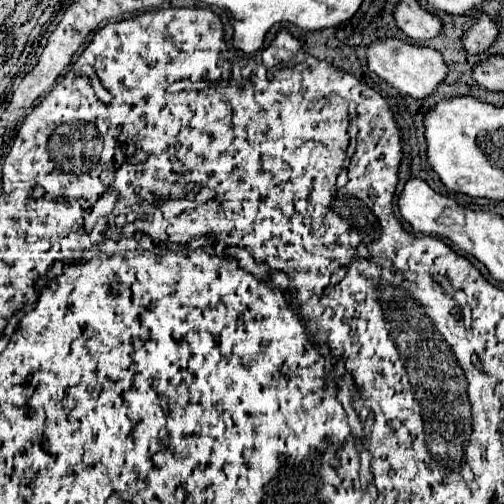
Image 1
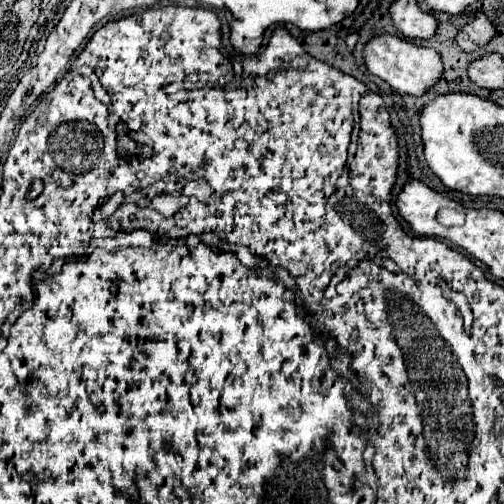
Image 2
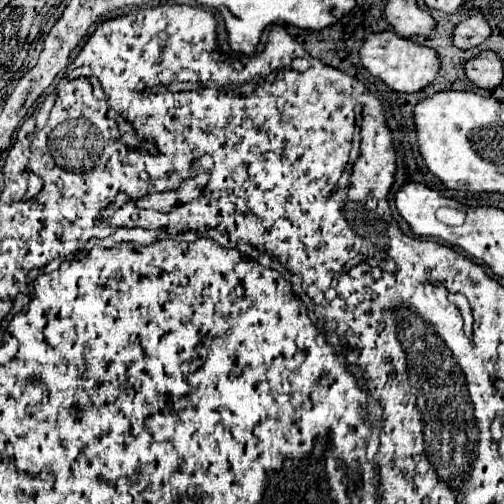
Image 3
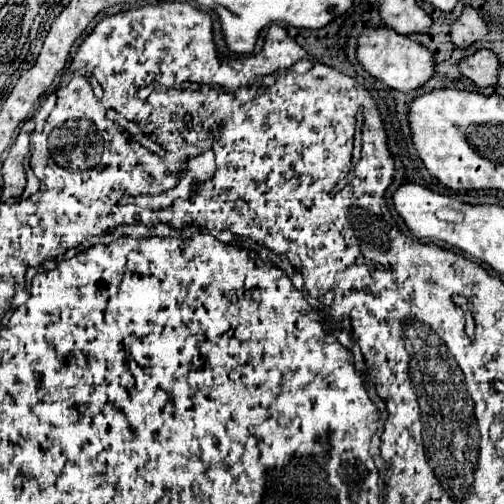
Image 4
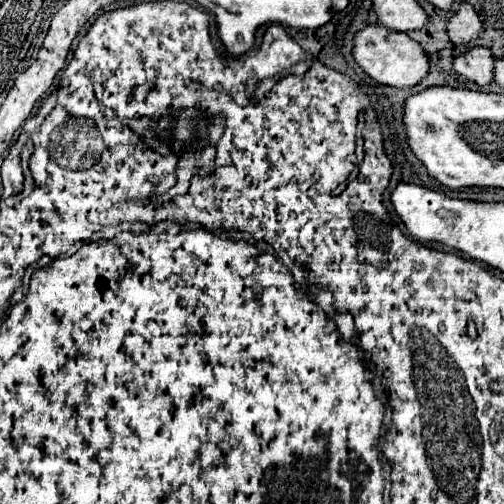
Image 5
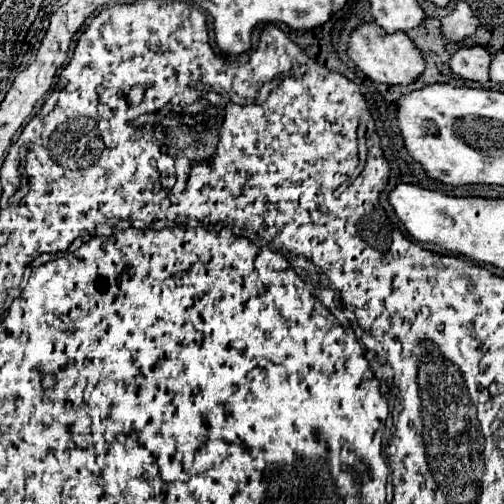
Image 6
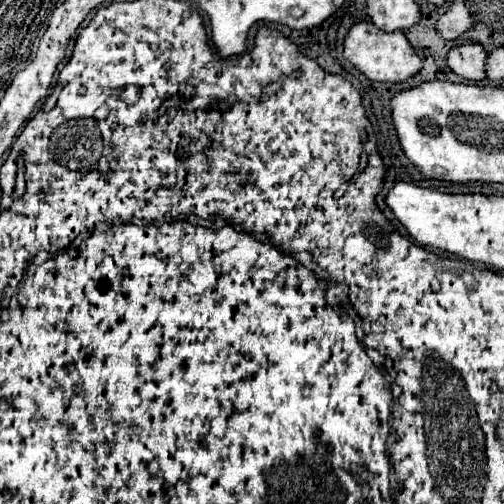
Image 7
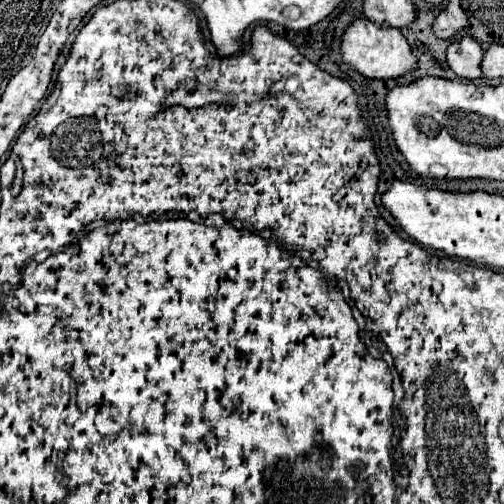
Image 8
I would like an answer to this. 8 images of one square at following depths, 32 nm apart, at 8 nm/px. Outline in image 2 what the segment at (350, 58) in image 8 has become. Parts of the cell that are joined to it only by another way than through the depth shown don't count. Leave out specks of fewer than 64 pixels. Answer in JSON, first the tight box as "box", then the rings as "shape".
{"box":[364,36,444,96],"shape":[[[376,36],[376,38],[372,38],[364,48],[364,60],[366,60],[366,68],[372,74],[386,80],[396,92],[410,94],[410,96],[426,94],[440,80],[440,76],[444,72],[442,58],[434,48],[416,46],[416,44],[406,42],[398,36]]]}

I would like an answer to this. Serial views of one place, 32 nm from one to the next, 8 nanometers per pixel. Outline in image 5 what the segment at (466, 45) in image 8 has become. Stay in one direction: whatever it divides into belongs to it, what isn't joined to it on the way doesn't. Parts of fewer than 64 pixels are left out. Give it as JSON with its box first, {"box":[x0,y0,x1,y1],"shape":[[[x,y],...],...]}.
{"box":[454,48,494,86],"shape":[[[474,48],[466,54],[460,54],[454,60],[454,70],[464,78],[476,82],[478,86],[486,86],[492,82],[492,64],[494,56],[488,48]]]}

